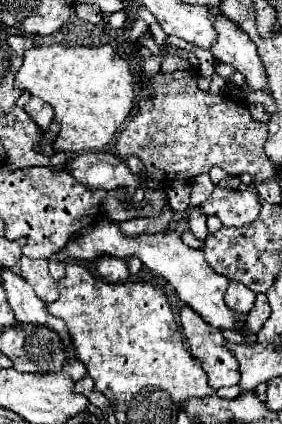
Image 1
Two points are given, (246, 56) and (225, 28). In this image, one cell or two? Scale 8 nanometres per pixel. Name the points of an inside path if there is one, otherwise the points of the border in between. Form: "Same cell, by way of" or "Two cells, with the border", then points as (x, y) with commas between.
Same cell, by way of (236, 40)

